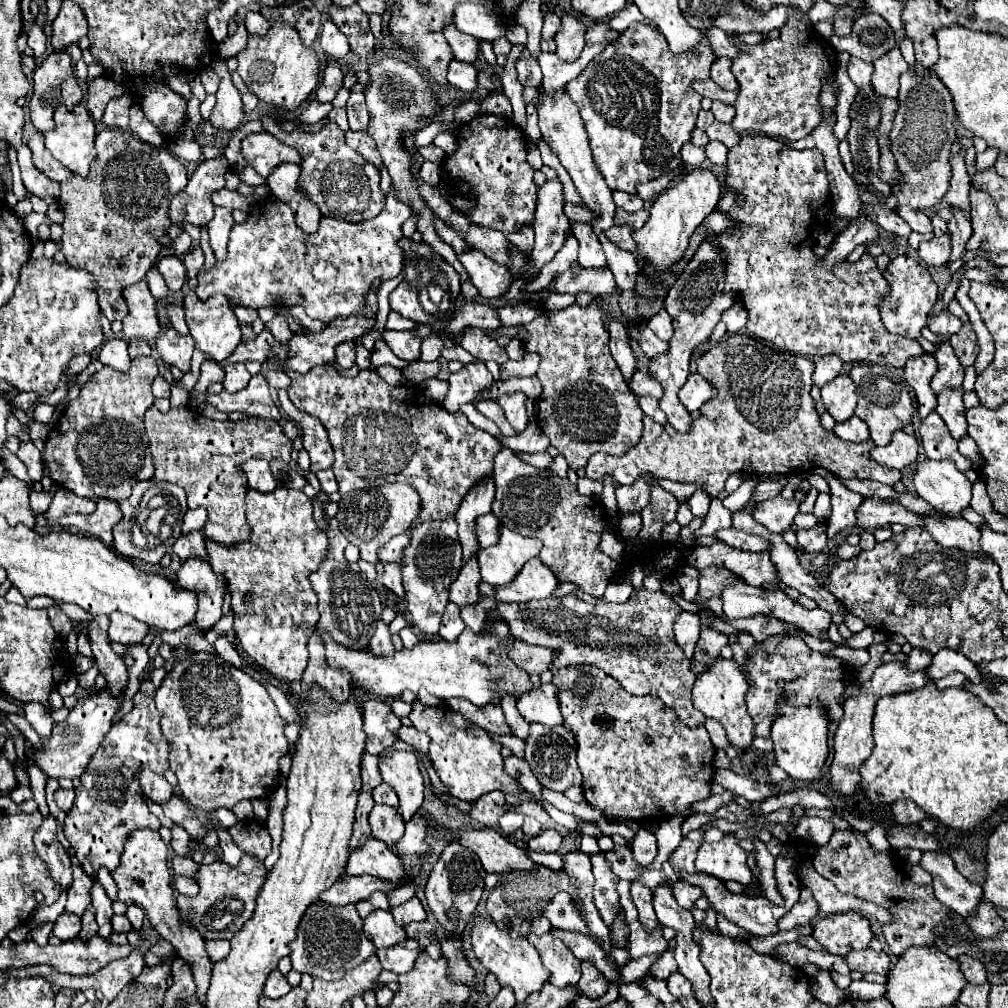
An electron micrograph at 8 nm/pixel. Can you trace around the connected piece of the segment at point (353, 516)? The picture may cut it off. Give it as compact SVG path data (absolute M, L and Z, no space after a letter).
M392 483L372 489L360 489L356 493L348 493L338 501L336 521L346 539L360 549L360 559L378 563L378 549L388 543L394 535L404 533L410 523L416 519L420 511L418 493L406 483Z

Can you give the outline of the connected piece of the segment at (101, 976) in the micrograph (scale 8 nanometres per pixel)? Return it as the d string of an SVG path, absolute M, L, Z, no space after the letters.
M130 931L126 937L128 937L128 943L132 945L128 957L120 959L120 961L112 961L112 963L106 965L106 969L100 969L96 973L68 975L68 973L58 973L58 971L54 971L46 965L42 969L32 969L32 967L30 969L10 969L10 973L16 979L32 975L32 973L42 973L50 983L60 985L62 989L84 991L84 989L92 987L92 989L100 991L102 997L112 1001L114 995L118 995L144 969L144 959L142 959L142 951L140 951L144 935L140 931Z

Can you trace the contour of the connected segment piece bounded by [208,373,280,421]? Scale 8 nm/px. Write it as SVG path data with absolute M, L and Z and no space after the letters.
M262 373L254 375L248 383L246 389L238 393L218 393L210 395L208 393L208 403L220 409L222 413L230 411L242 411L246 415L258 415L258 417L270 417L270 419L280 419L280 411L274 405L270 391L268 391L268 381L262 377Z

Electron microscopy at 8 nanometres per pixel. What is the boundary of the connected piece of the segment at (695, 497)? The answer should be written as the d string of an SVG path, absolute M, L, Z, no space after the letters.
M696 491L696 493L692 493L692 495L690 495L690 499L688 499L688 505L690 505L690 509L692 509L692 513L694 513L694 515L700 515L700 517L704 517L704 515L708 513L710 497L708 497L704 491Z

